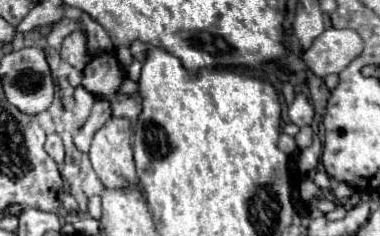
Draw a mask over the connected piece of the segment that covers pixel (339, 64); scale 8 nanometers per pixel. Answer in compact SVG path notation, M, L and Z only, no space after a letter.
M326 29L314 39L312 47L304 51L302 59L316 77L342 73L354 57L362 53L362 39L354 29Z

